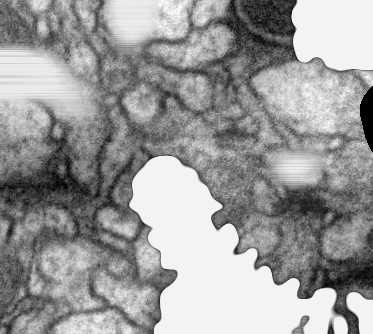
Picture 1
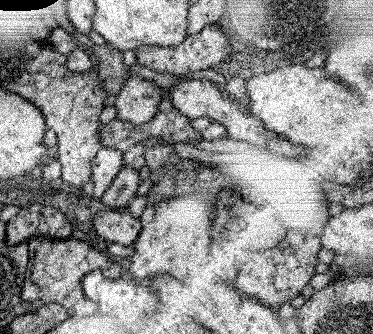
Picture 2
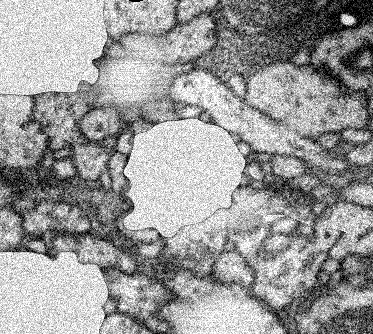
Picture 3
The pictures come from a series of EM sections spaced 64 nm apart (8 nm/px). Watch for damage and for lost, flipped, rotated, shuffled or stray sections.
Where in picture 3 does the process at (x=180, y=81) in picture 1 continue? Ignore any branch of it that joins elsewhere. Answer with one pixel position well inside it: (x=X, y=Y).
(x=199, y=88)

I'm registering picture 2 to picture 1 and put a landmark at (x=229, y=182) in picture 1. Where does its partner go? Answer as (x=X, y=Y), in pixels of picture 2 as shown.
(x=224, y=188)

